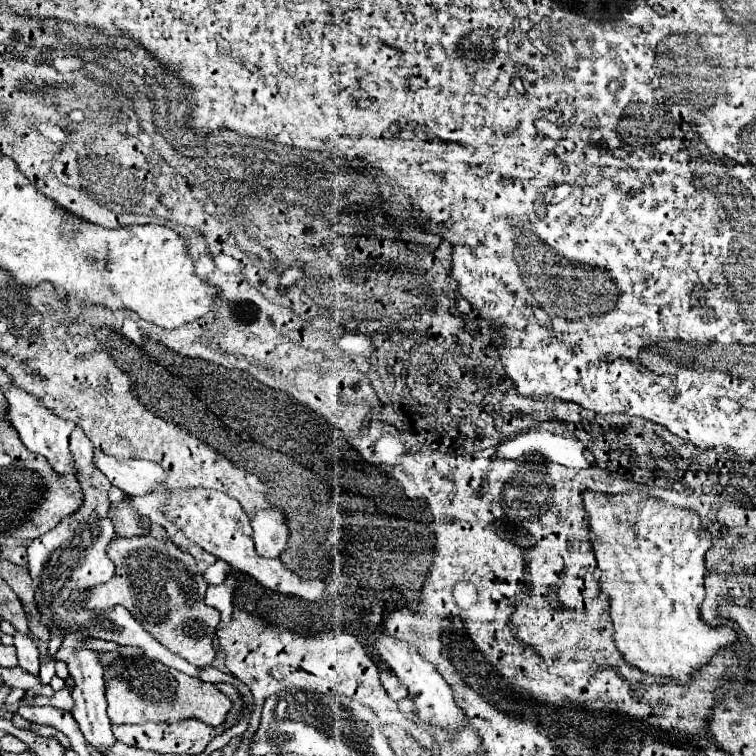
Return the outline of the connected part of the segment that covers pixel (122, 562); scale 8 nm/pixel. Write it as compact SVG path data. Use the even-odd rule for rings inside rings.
M151 535L117 537L109 543L107 553L109 553L109 559L115 563L115 575L109 583L89 589L87 607L105 611L115 605L121 605L145 627L147 633L151 633L173 655L183 657L191 665L209 665L215 659L215 651L217 651L211 645L211 637L219 625L219 611L205 605L207 583L203 581L195 559L189 553L183 553L169 539L155 539Z

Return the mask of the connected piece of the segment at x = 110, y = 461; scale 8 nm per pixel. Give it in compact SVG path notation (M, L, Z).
M95 449L93 465L127 495L145 495L151 489L161 489L161 477L165 471L151 461L141 459L117 459Z

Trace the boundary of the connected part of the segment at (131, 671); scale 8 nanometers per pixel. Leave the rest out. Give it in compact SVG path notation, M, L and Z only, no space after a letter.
M117 657L105 669L107 681L107 715L111 723L145 723L145 721L163 721L173 723L181 719L197 717L207 725L219 727L227 719L229 709L233 707L231 699L215 689L213 683L203 683L195 677L189 677L177 669L165 667L159 661L145 657Z

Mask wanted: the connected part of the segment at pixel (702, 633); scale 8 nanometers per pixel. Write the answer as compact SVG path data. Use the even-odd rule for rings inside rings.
M637 491L637 515L631 515L631 523L613 523L613 529L597 529L597 527L591 527L591 529L595 531L595 537L593 537L595 559L597 559L599 569L603 571L601 573L601 581L599 581L599 589L611 599L611 621L615 625L615 635L613 637L615 637L617 649L623 653L623 657L625 657L625 661L629 665L641 669L643 673L657 675L657 677L667 677L667 679L677 681L679 685L687 685L691 681L693 673L699 671L699 669L703 669L711 661L713 655L717 655L721 651L731 651L733 655L741 657L745 653L745 649L741 647L741 643L737 639L737 633L731 627L711 627L711 625L707 625L701 619L701 603L705 599L705 589L703 589L703 575L705 575L703 555L711 547L711 533L701 527L701 517L697 515L697 511L675 507L675 505L663 503L659 497L655 497L651 493L643 495L643 491Z

